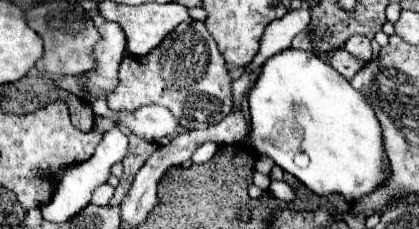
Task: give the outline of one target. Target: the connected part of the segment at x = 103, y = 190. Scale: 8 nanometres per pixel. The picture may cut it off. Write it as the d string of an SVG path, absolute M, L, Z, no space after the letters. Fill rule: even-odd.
M109 184L99 186L99 188L95 190L95 194L93 194L91 204L97 204L97 206L105 206L105 204L109 204L109 200L113 198L113 192L115 192L115 188L109 186Z

